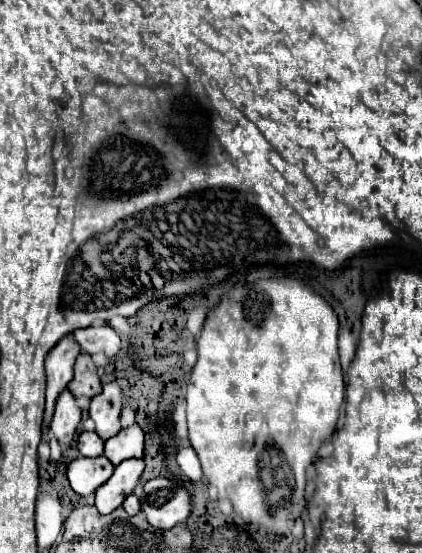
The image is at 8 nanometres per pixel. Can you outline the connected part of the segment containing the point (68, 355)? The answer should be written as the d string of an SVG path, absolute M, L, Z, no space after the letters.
M70 335L58 341L58 345L46 357L48 387L46 387L46 411L44 411L44 421L42 421L42 443L50 441L48 429L50 429L50 419L54 415L54 405L56 405L58 395L72 381L76 357L78 357L78 345L70 341Z

